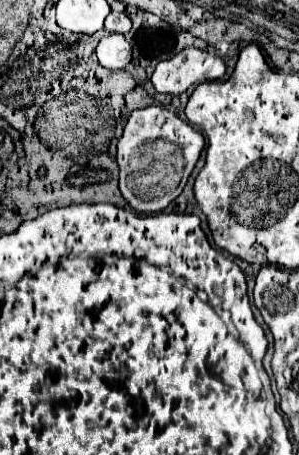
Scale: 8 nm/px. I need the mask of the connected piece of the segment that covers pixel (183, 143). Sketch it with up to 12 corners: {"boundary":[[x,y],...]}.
{"boundary":[[165,107],[133,111],[119,189],[151,215],[179,197],[203,135]]}

